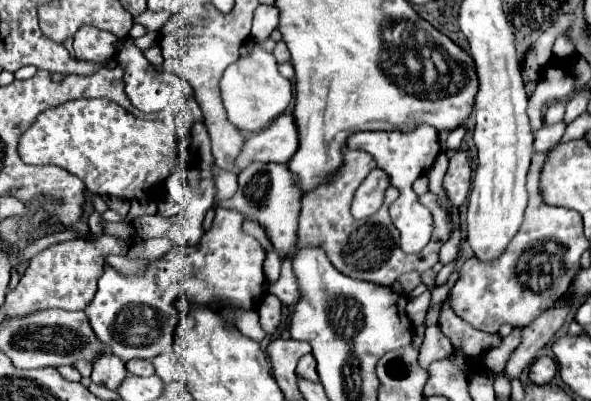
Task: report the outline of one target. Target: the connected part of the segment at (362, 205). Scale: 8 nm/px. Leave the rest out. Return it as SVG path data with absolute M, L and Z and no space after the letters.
M374 169L364 179L364 183L358 187L358 191L354 195L352 215L356 219L364 219L364 217L374 215L380 209L380 205L384 203L384 195L386 195L388 187L390 187L388 175L382 173L380 169Z

